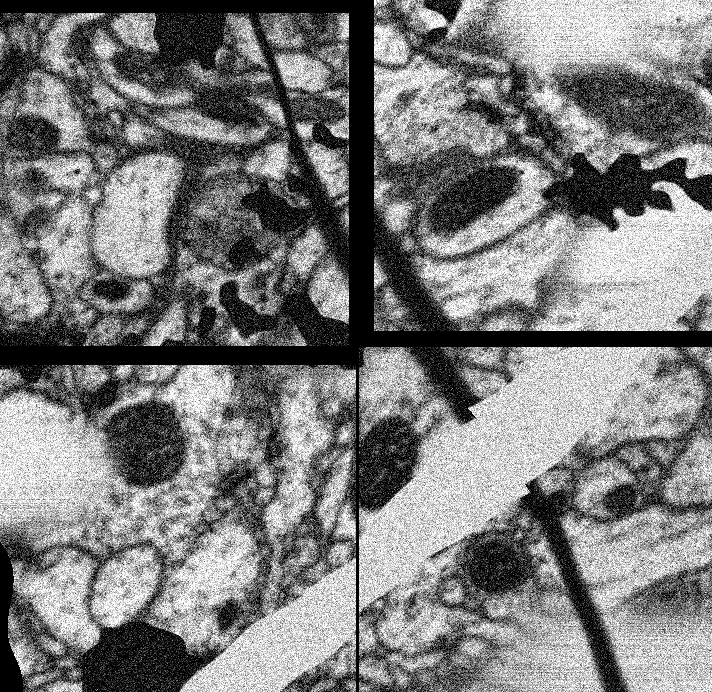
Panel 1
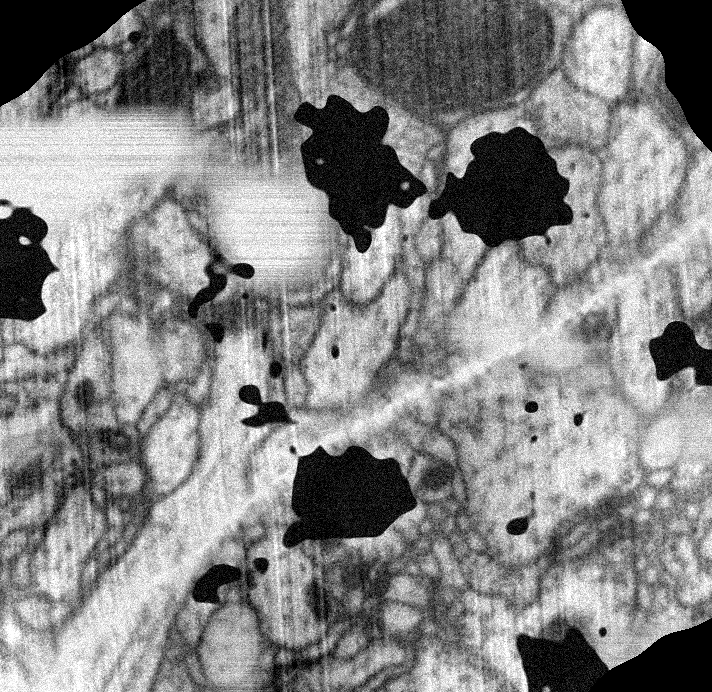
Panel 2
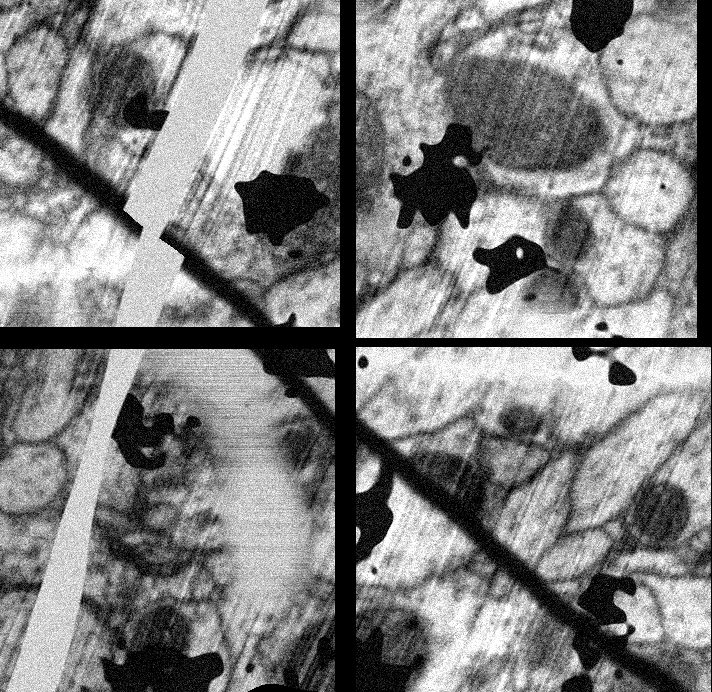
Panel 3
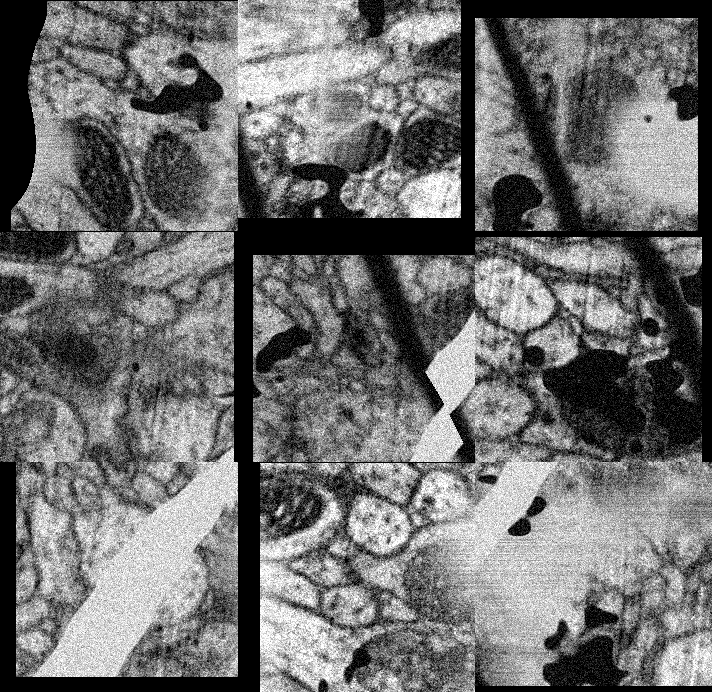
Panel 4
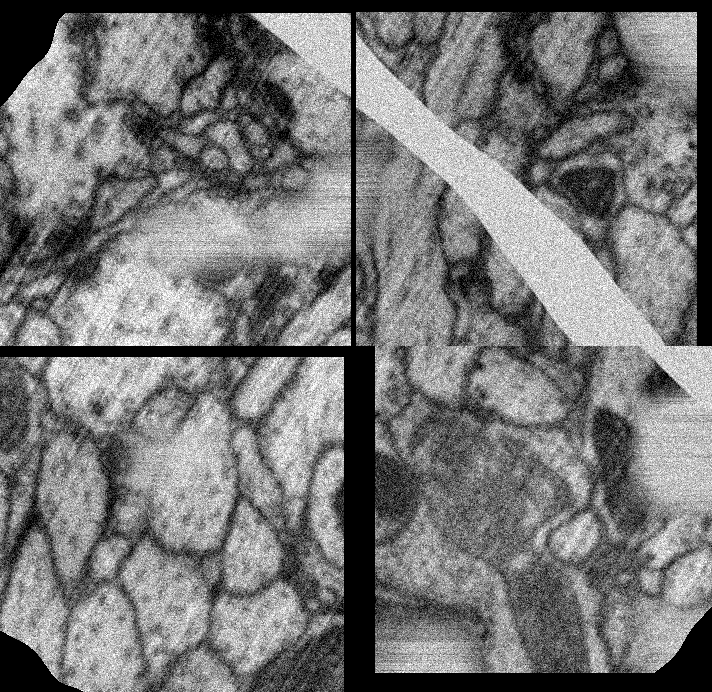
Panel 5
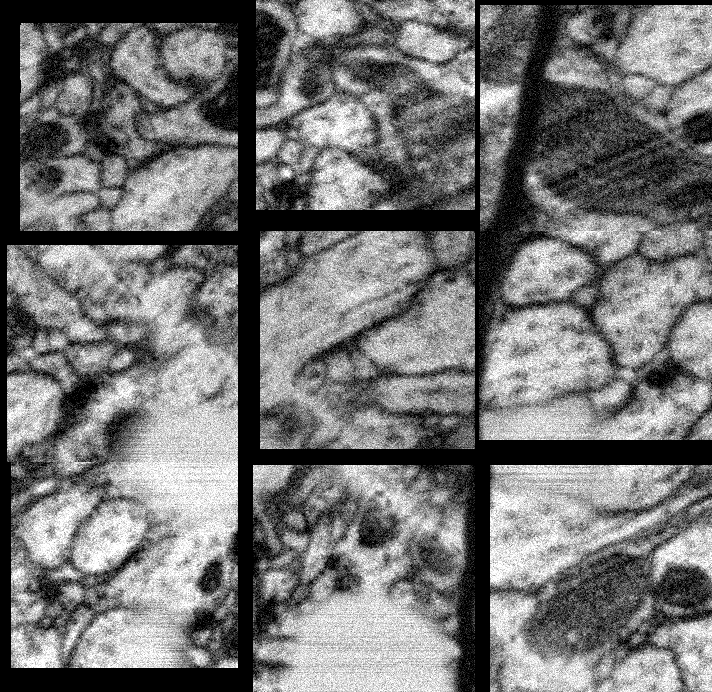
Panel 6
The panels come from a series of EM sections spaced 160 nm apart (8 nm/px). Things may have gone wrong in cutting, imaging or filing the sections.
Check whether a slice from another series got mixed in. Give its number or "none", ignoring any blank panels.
4

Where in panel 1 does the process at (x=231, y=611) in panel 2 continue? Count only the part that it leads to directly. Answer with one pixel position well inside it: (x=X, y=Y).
(x=123, y=587)

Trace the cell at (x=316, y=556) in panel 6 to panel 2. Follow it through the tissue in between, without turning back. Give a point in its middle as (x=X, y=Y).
(x=398, y=618)

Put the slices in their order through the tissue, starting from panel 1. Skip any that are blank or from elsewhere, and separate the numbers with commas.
1, 6, 5, 2, 3

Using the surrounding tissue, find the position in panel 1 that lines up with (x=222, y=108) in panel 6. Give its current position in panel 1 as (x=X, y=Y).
(x=200, y=105)

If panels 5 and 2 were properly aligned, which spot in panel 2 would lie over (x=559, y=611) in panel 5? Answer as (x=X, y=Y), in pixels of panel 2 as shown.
(x=246, y=32)

